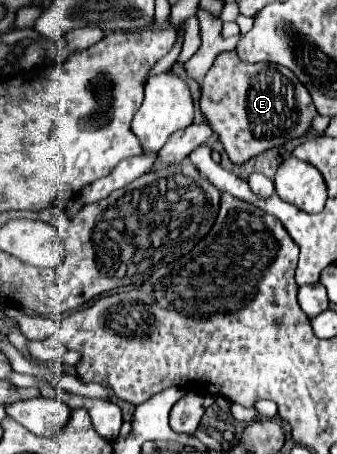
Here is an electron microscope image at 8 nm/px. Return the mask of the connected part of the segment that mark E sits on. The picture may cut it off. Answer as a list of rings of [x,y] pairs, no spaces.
[[[235,50],[219,54],[205,74],[199,106],[233,164],[243,164],[265,150],[305,136],[317,116],[311,94],[289,68],[279,64],[247,64],[241,62]]]

